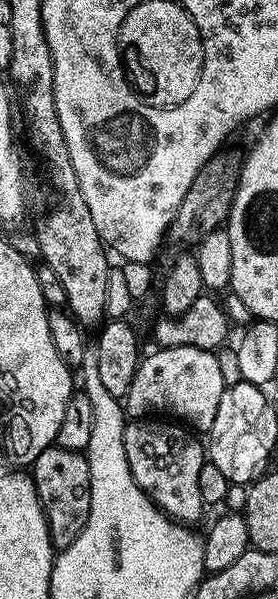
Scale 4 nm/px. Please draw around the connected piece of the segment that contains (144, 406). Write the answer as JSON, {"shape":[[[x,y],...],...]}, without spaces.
{"shape":[[[195,346],[158,347],[156,351],[150,356],[148,353],[137,366],[135,382],[131,382],[131,390],[123,397],[126,413],[133,418],[172,418],[198,433],[208,433],[209,427],[215,422],[215,410],[219,410],[219,398],[223,398],[227,387],[225,372],[217,361],[218,353],[199,350]]]}

